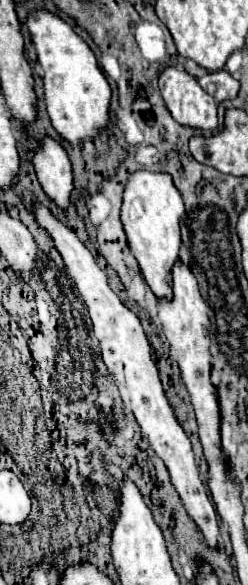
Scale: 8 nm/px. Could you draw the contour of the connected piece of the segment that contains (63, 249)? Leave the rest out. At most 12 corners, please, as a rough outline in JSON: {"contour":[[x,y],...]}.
{"contour":[[38,201],[126,411],[216,549],[218,513],[166,399],[140,319]]}

